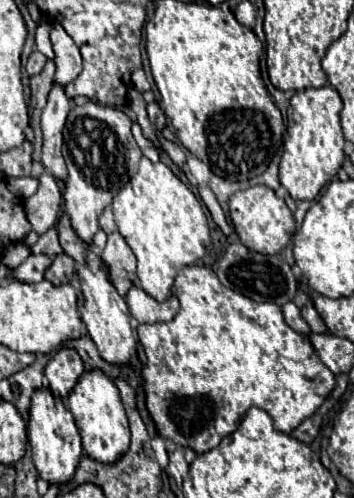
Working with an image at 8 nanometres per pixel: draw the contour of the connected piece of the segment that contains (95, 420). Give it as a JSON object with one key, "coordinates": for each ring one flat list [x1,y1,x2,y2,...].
{"coordinates":[[100,368,84,370,84,374,76,382,74,390,70,392,66,404,68,404,68,410,76,418,76,424,80,428,80,436,82,436,82,448,88,456,92,456,98,462,110,464,110,462,116,462,128,450,130,428,128,428,128,418,126,418,124,406,122,406,118,386]]}

